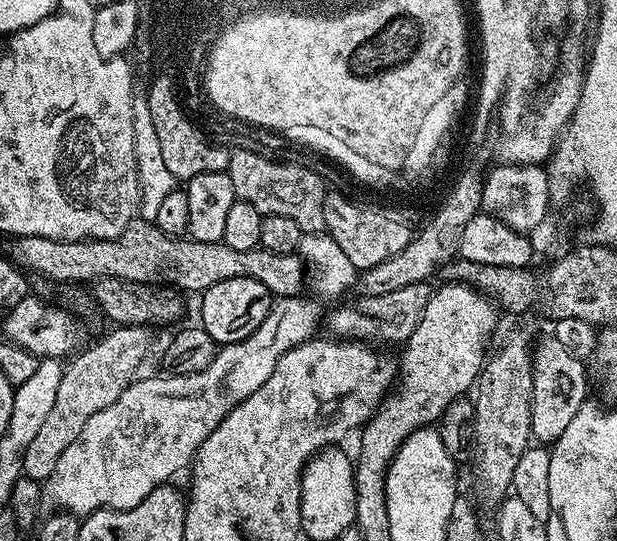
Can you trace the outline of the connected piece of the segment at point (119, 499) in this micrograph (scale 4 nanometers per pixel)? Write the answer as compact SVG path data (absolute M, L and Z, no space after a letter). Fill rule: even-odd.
M277 299L254 334L242 338L242 342L223 345L214 362L194 374L163 374L133 380L113 404L98 410L82 426L82 434L66 446L58 466L54 466L54 474L43 481L43 503L80 514L100 508L130 510L155 488L167 485L175 472L183 468L185 471L218 422L274 374L278 358L317 335L316 323L322 320L321 301L304 299Z

